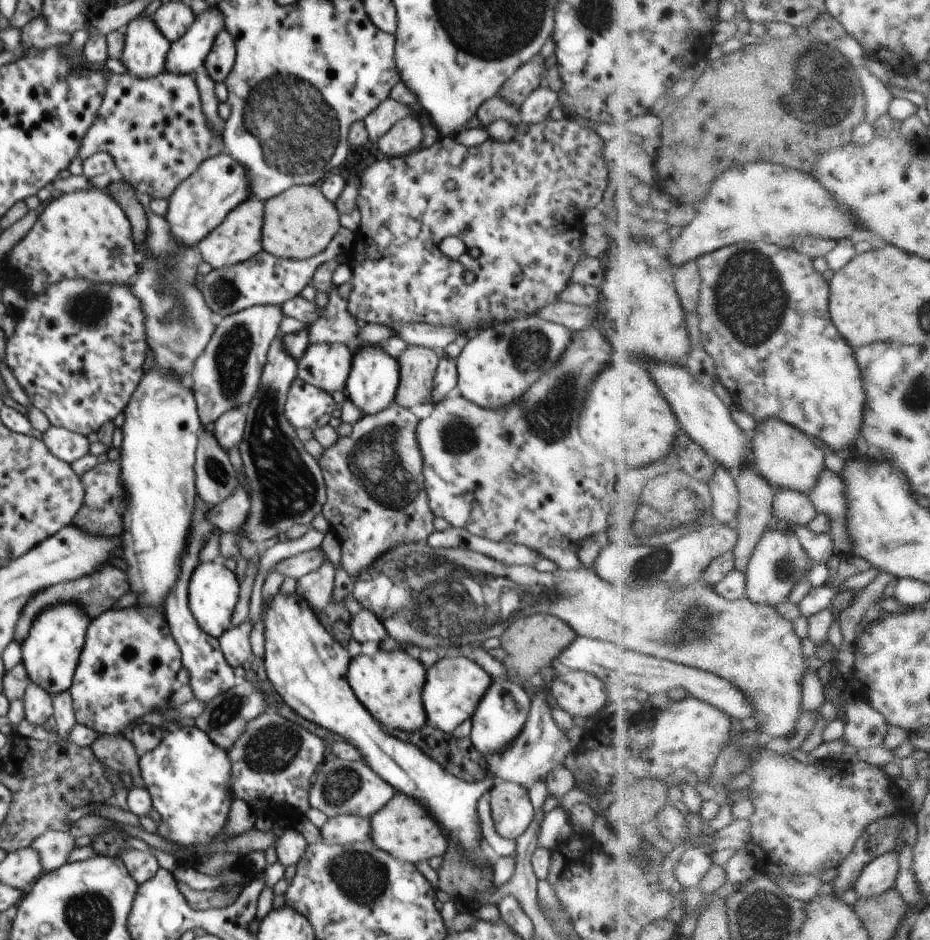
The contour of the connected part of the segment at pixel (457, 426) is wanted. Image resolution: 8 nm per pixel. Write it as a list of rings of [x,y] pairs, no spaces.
[[[598,328],[576,331],[568,350],[518,402],[488,410],[453,393],[434,404],[428,418],[420,420],[416,438],[424,458],[424,487],[434,517],[446,519],[472,535],[494,541],[524,544],[540,554],[542,548],[568,547],[587,551],[607,538],[607,529],[621,512],[612,480],[602,474],[604,460],[586,445],[579,434],[578,420],[592,380],[610,364],[612,346]]]

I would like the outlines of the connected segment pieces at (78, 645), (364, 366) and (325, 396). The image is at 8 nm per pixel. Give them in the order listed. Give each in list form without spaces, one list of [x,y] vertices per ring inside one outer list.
[[[72,603],[44,608],[44,612],[36,616],[26,640],[21,644],[21,662],[30,683],[38,684],[50,696],[70,689],[90,620],[78,604]]]
[[[366,346],[362,350],[353,353],[352,369],[344,392],[347,398],[356,406],[360,408],[360,412],[364,416],[374,416],[378,412],[382,412],[395,402],[395,397],[400,383],[400,366],[396,359],[388,356],[382,348],[378,346]]]
[[[299,377],[290,384],[284,402],[284,416],[294,429],[305,428],[316,432],[329,425],[335,403],[328,392],[304,383]]]

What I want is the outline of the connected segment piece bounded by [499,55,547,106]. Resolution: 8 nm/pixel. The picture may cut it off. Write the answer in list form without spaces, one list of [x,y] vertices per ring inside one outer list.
[[[542,55],[537,56],[527,64],[522,64],[513,76],[510,76],[504,82],[503,88],[499,91],[499,95],[516,106],[522,105],[522,102],[530,96],[534,90],[545,84],[547,78],[546,66],[544,66],[545,58]]]

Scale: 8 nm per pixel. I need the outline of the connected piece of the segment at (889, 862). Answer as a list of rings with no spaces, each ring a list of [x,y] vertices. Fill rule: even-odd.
[[[897,849],[872,862],[856,884],[855,891],[861,898],[879,898],[896,887],[903,871],[903,857]]]

